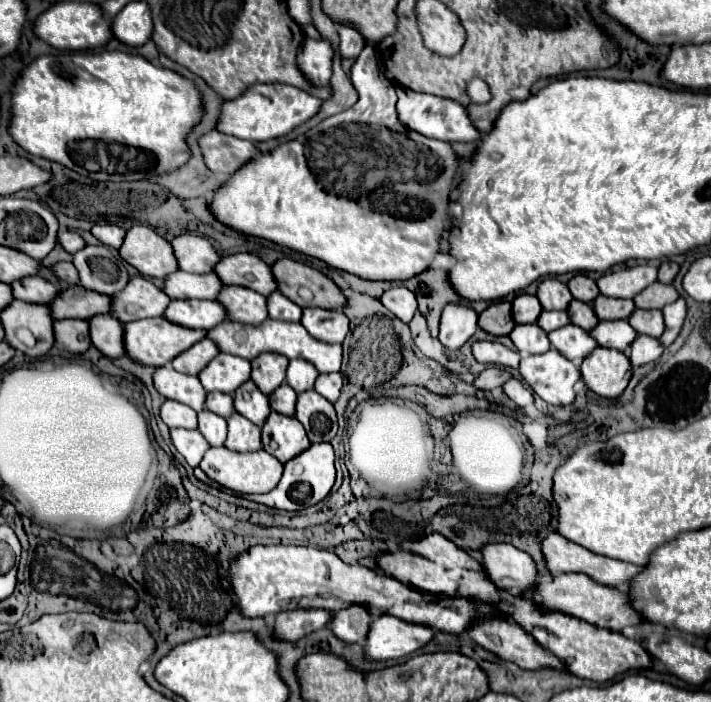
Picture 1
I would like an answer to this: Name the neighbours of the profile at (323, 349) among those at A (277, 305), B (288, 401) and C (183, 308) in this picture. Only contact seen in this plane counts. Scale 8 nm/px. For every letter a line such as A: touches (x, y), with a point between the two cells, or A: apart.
A: touches (283, 320)
B: apart
C: touches (217, 325)

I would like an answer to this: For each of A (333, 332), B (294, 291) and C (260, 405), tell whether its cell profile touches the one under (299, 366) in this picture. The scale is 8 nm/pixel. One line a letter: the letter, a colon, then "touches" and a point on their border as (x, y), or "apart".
A: apart
B: apart
C: apart

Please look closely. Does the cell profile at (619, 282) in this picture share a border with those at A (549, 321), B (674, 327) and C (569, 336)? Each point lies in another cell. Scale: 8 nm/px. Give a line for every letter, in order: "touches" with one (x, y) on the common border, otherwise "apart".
A: apart
B: apart
C: apart

